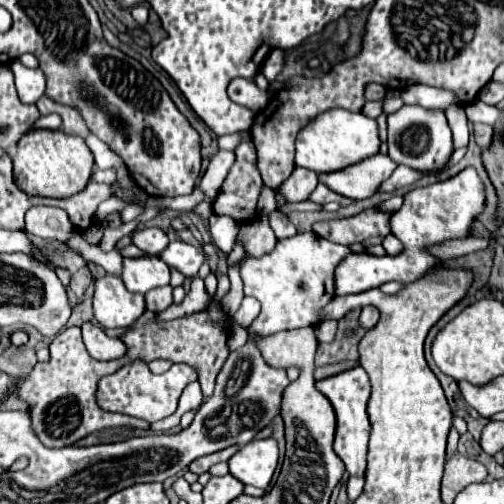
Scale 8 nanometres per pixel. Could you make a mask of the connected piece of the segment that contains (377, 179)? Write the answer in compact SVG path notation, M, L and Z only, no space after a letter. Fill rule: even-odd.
M376 153L356 163L356 167L352 165L332 175L320 175L320 181L338 195L362 201L378 193L380 185L394 173L396 167L398 165L388 155Z

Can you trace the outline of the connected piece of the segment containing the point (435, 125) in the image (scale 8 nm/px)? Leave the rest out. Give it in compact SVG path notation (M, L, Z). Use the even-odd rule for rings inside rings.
M404 105L396 113L388 115L388 155L398 165L408 165L416 171L434 173L444 167L452 151L452 133L446 123L444 111Z

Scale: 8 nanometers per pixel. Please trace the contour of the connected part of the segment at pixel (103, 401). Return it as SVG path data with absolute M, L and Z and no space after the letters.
M136 359L124 367L120 367L112 375L106 375L98 381L96 403L104 411L122 413L122 415L138 417L146 423L154 423L164 417L170 417L176 411L178 399L180 399L184 387L192 381L198 381L198 371L196 371L196 367L192 367L188 363L172 365L166 375L154 375L144 361Z

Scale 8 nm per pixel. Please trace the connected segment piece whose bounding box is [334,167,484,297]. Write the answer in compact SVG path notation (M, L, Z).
M472 167L460 171L456 177L448 179L448 181L440 181L440 183L410 191L404 197L404 205L390 217L392 235L402 239L404 251L394 257L350 253L348 257L344 257L340 261L340 265L334 271L336 295L338 297L356 295L356 293L380 287L386 281L398 281L402 285L414 283L416 279L426 275L434 265L440 263L430 253L426 253L426 249L430 245L436 245L436 243L442 243L448 239L468 237L470 223L482 209L484 209L484 187L476 175L476 169L472 169Z

